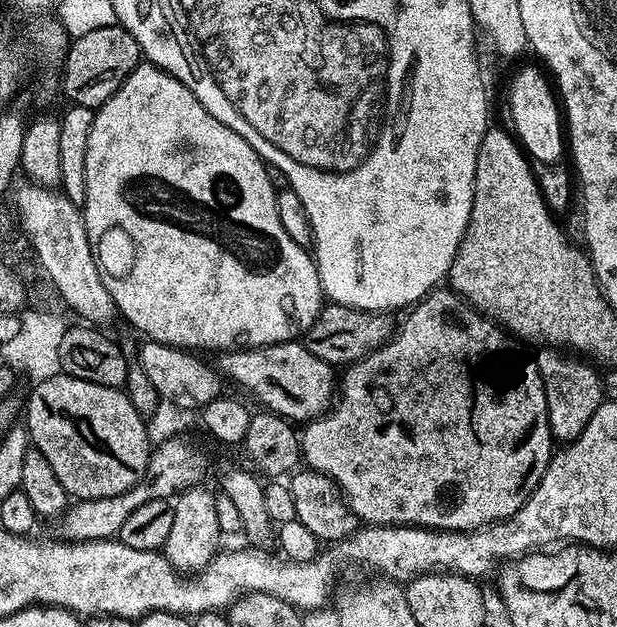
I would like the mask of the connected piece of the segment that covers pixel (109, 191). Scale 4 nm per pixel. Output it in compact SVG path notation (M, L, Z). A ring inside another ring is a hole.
M142 63L135 67L135 71L131 71L131 75L119 87L119 91L115 91L115 95L111 95L111 99L107 99L101 104L100 109L93 114L93 122L91 123L91 139L87 139L87 195L83 206L83 216L85 218L85 230L89 236L89 242L93 248L93 258L97 261L97 266L101 272L103 279L103 287L107 287L107 291L111 291L111 299L115 299L118 314L123 318L126 317L135 328L138 334L146 333L145 337L150 341L157 341L159 344L171 345L177 349L186 351L201 351L199 349L225 349L221 351L236 351L239 349L264 349L266 345L278 345L284 341L295 341L304 338L309 332L309 328L315 323L315 319L320 315L323 308L323 294L321 292L321 280L317 274L317 262L311 256L310 250L306 246L295 243L291 239L291 235L287 235L287 231L283 231L283 223L279 223L279 211L277 210L277 190L271 187L271 179L269 178L269 170L266 162L246 143L245 140L235 131L231 131L231 127L227 127L223 123L219 123L219 119L215 119L215 115L211 115L207 111L207 107L203 107L203 103L199 103L199 99L195 99L195 95L183 83L179 83L179 79L175 79L170 73L164 73L158 65Z

